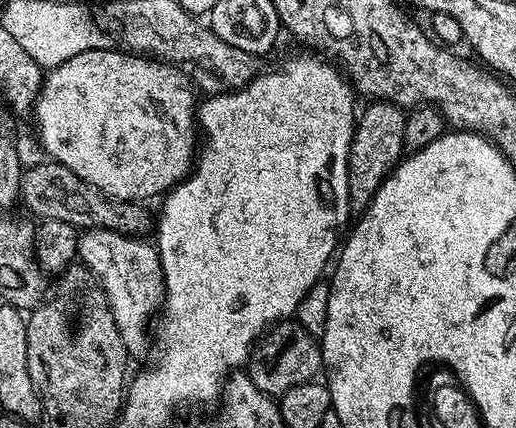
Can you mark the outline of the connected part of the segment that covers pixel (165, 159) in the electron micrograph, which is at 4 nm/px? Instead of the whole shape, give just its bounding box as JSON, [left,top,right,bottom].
[34,48,198,202]

